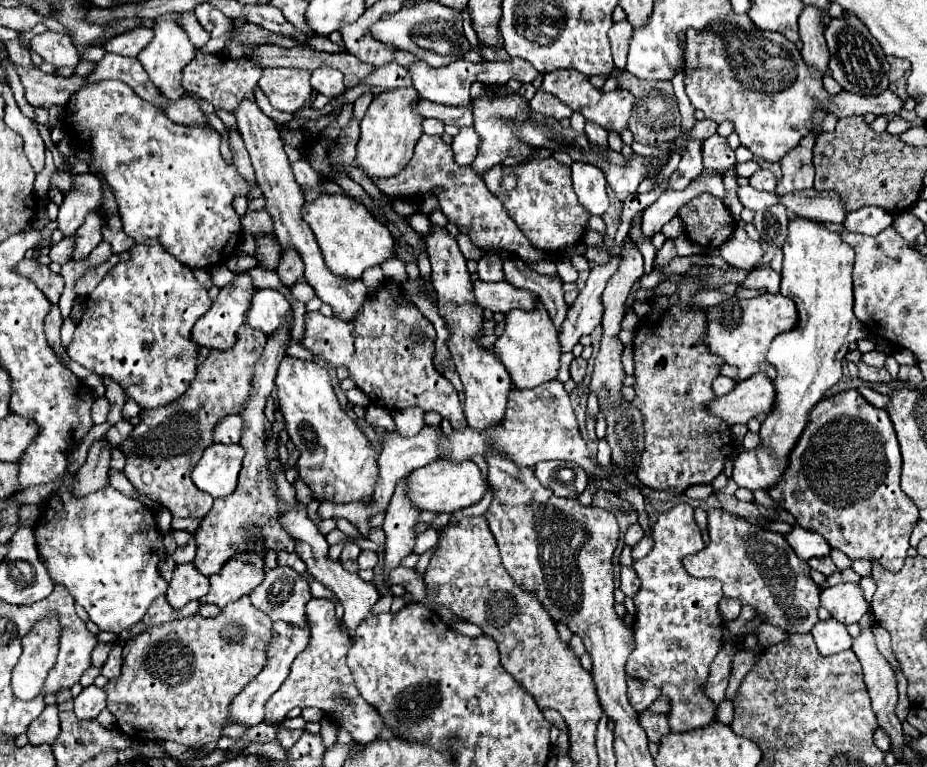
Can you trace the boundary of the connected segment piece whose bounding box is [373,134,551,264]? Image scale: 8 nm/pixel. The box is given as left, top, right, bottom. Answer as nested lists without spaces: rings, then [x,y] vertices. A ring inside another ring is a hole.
[[[423,134],[419,138],[419,142],[415,144],[413,158],[409,160],[407,168],[403,168],[403,172],[399,172],[399,176],[393,176],[391,180],[373,180],[373,182],[377,184],[377,188],[383,194],[403,198],[403,200],[405,198],[413,200],[413,198],[419,198],[419,196],[425,196],[425,194],[437,196],[439,204],[441,204],[441,210],[447,216],[447,220],[457,224],[457,226],[469,228],[469,238],[479,248],[499,246],[499,248],[519,256],[527,264],[535,264],[535,262],[541,262],[545,258],[551,258],[547,252],[541,252],[539,248],[535,248],[525,238],[525,234],[519,230],[515,220],[505,212],[505,208],[497,200],[497,196],[493,196],[487,190],[483,178],[477,176],[471,166],[459,168],[455,164],[451,146],[445,144],[439,136]]]

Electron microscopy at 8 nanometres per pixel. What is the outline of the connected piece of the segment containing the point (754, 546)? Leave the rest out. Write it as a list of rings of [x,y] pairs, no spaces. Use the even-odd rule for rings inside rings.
[[[709,510],[711,544],[701,552],[685,556],[685,570],[695,576],[711,576],[723,584],[723,596],[741,600],[743,606],[753,606],[757,616],[779,626],[787,634],[807,634],[819,622],[819,586],[811,580],[811,566],[795,556],[781,534],[753,526],[747,520],[725,510]]]

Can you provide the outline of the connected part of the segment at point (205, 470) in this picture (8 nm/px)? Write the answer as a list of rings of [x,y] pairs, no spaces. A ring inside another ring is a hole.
[[[211,444],[199,464],[193,468],[193,482],[213,498],[225,498],[235,492],[245,450],[239,444]]]

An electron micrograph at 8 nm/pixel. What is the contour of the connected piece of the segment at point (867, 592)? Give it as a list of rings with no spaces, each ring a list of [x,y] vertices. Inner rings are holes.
[[[871,574],[861,578],[860,586],[864,592],[865,600],[867,601],[868,605],[870,605],[873,598],[873,594],[876,590],[876,584],[873,578],[871,578]]]

